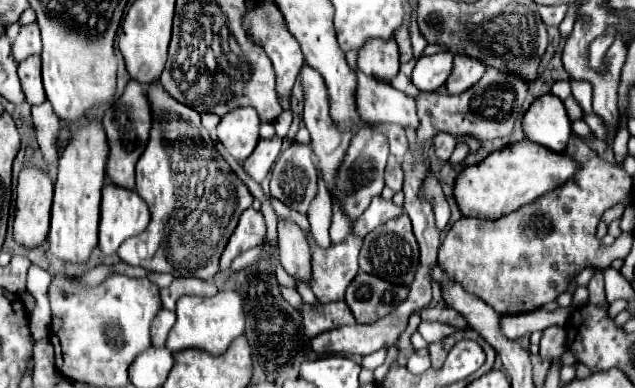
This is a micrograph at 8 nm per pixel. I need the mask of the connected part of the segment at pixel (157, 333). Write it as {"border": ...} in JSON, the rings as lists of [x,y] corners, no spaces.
{"border":[[[163,308],[157,314],[157,318],[153,320],[153,326],[151,326],[151,342],[153,342],[153,346],[163,346],[165,344],[167,334],[173,328],[173,324],[175,324],[175,312],[169,312],[169,310]]]}

